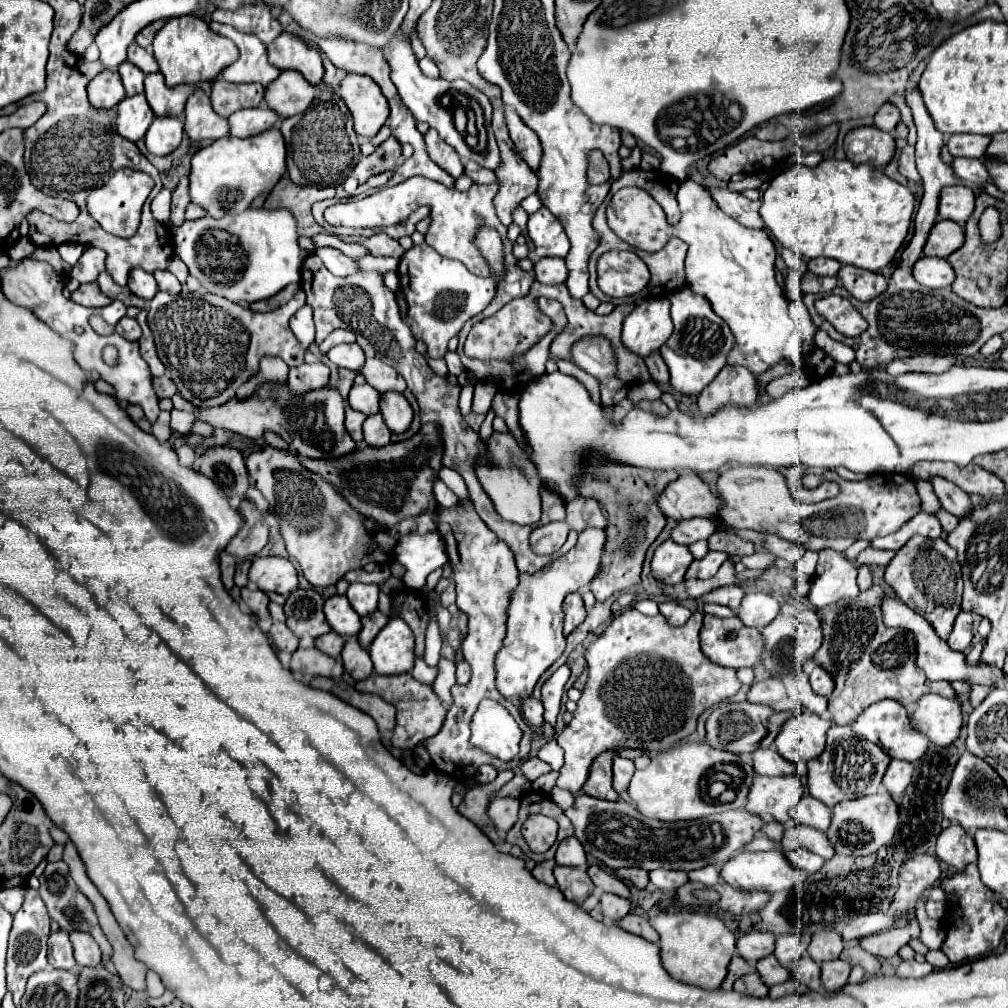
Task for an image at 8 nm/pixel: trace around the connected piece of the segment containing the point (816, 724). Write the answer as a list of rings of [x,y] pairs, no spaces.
[[[808,711],[800,713],[782,725],[774,745],[784,759],[796,765],[806,763],[810,759],[816,759],[824,751],[826,731],[830,725],[830,719]]]

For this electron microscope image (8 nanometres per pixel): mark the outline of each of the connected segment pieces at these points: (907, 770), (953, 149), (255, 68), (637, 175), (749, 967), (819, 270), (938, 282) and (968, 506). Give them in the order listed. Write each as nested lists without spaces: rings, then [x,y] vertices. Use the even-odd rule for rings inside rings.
[[[894,759],[890,761],[882,785],[894,799],[898,799],[906,791],[908,783],[912,781],[912,767],[914,765],[908,761],[894,761]]]
[[[952,135],[948,141],[948,151],[952,157],[982,159],[988,143],[988,135]]]
[[[214,21],[209,23],[209,27],[214,33],[232,39],[240,51],[240,59],[222,71],[222,77],[226,81],[262,83],[266,87],[268,83],[272,83],[280,75],[280,71],[268,63],[266,45],[260,39],[256,39],[256,35],[246,35],[246,33],[236,31],[230,25],[214,23]]]
[[[630,169],[630,171],[624,171],[620,175],[620,179],[612,185],[610,195],[616,193],[618,189],[622,189],[622,187],[628,187],[628,185],[634,185],[634,187],[648,191],[660,203],[660,207],[664,209],[670,223],[680,221],[680,209],[678,209],[678,203],[676,203],[676,193],[678,193],[680,181],[672,179],[670,175],[666,175],[662,171]]]
[[[734,955],[732,961],[730,961],[730,965],[728,965],[728,975],[726,975],[724,983],[722,983],[722,989],[724,989],[724,991],[732,991],[732,985],[734,985],[734,981],[736,981],[738,977],[748,975],[748,973],[754,973],[754,971],[756,971],[756,969],[754,969],[752,963],[748,963],[746,959]]]
[[[810,259],[808,263],[808,271],[816,275],[836,275],[838,269],[840,263],[836,263],[836,259]]]
[[[920,257],[914,265],[914,279],[928,289],[944,289],[952,285],[954,269],[942,257]]]
[[[934,477],[932,479],[932,485],[934,485],[934,491],[936,495],[940,497],[942,501],[942,507],[952,513],[952,515],[958,515],[960,519],[966,517],[968,513],[972,513],[972,503],[970,503],[970,495],[966,491],[962,491],[960,487],[956,487],[954,483],[946,481],[946,479],[940,479],[940,477]]]

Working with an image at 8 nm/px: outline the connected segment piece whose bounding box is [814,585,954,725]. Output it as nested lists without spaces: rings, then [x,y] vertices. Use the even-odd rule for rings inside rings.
[[[874,585],[854,601],[838,601],[822,609],[824,641],[820,651],[814,655],[814,661],[820,663],[836,681],[836,689],[828,701],[828,711],[838,725],[848,725],[858,711],[882,699],[910,705],[926,693],[954,697],[950,683],[928,681],[924,671],[916,667],[916,643],[912,633],[906,629],[884,627],[880,613],[882,595],[882,589]]]

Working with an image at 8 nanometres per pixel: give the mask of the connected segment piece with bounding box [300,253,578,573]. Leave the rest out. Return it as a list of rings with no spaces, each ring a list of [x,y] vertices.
[[[310,253],[302,265],[302,279],[300,279],[302,289],[306,291],[308,297],[308,305],[314,309],[314,323],[316,323],[316,343],[322,343],[334,329],[348,329],[356,335],[358,345],[364,349],[366,357],[376,357],[384,363],[388,363],[390,367],[394,367],[404,381],[408,383],[408,389],[414,393],[414,397],[418,399],[420,405],[420,413],[422,413],[422,423],[438,423],[440,425],[440,435],[444,441],[444,465],[456,469],[468,487],[470,493],[470,501],[474,503],[476,513],[480,515],[480,519],[510,547],[510,551],[514,553],[516,559],[516,567],[518,571],[526,571],[526,573],[536,573],[542,567],[552,563],[554,559],[562,557],[564,553],[568,553],[574,545],[576,545],[576,531],[568,533],[568,541],[564,543],[564,547],[560,549],[560,553],[554,555],[534,555],[528,547],[528,535],[530,535],[530,527],[524,525],[516,525],[512,521],[502,519],[496,509],[494,503],[490,501],[490,497],[486,495],[486,491],[482,489],[478,477],[476,477],[476,463],[478,461],[488,461],[490,457],[490,449],[486,447],[486,443],[478,437],[478,433],[474,433],[464,417],[458,411],[458,395],[460,395],[460,387],[452,387],[446,383],[444,377],[438,377],[430,371],[426,359],[416,353],[416,339],[410,333],[410,327],[402,321],[400,311],[396,307],[396,295],[384,285],[384,277],[380,271],[368,271],[362,273],[358,271],[356,275],[350,277],[334,277],[324,263],[320,263],[318,255]]]

